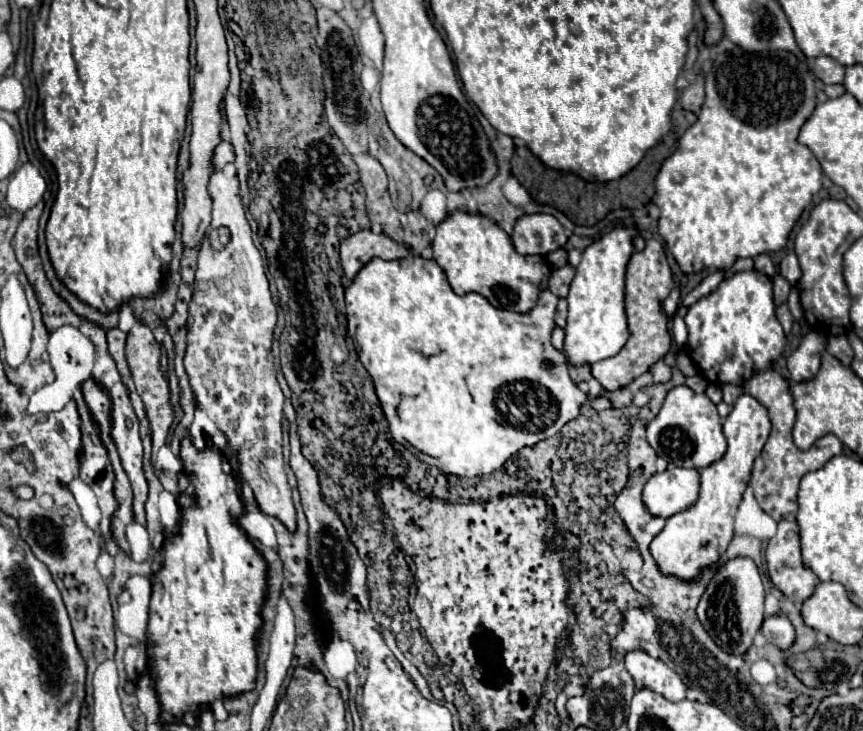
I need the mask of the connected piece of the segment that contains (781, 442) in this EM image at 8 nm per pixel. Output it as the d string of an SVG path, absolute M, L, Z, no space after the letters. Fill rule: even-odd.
M768 369L762 373L756 373L752 379L748 379L744 383L744 393L756 397L768 411L772 429L768 435L766 445L762 447L760 457L756 457L754 461L754 469L752 469L752 487L754 487L754 495L758 505L776 521L784 519L786 515L792 515L798 511L798 485L802 475L806 475L808 471L816 471L820 469L828 459L832 459L834 455L842 453L842 443L836 435L824 435L820 437L808 451L800 451L796 449L794 441L792 441L792 429L796 419L796 411L792 407L792 395L788 393L788 381L782 379L776 371Z

